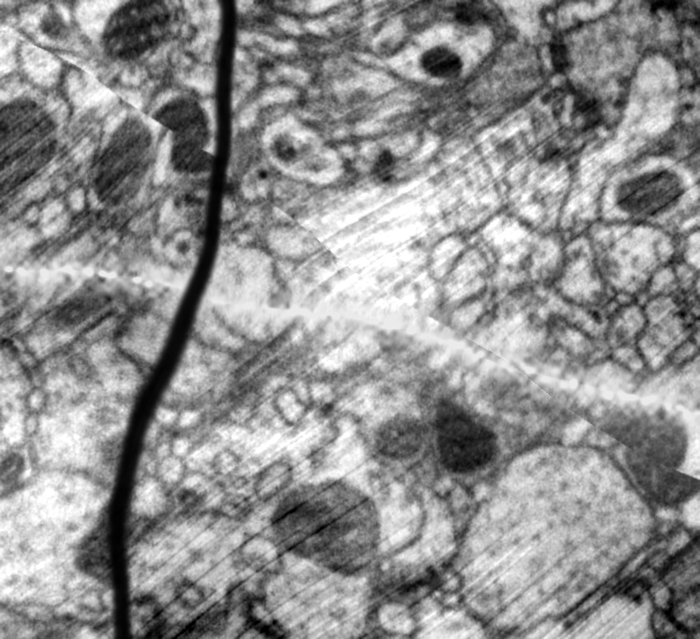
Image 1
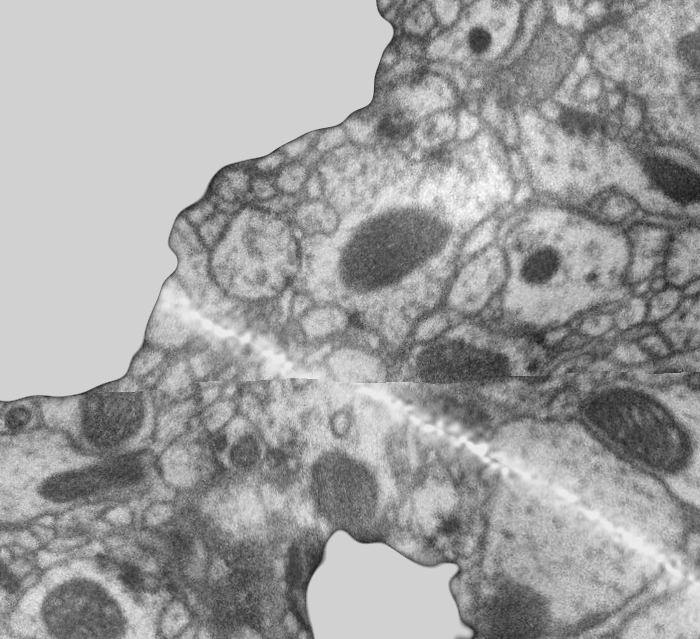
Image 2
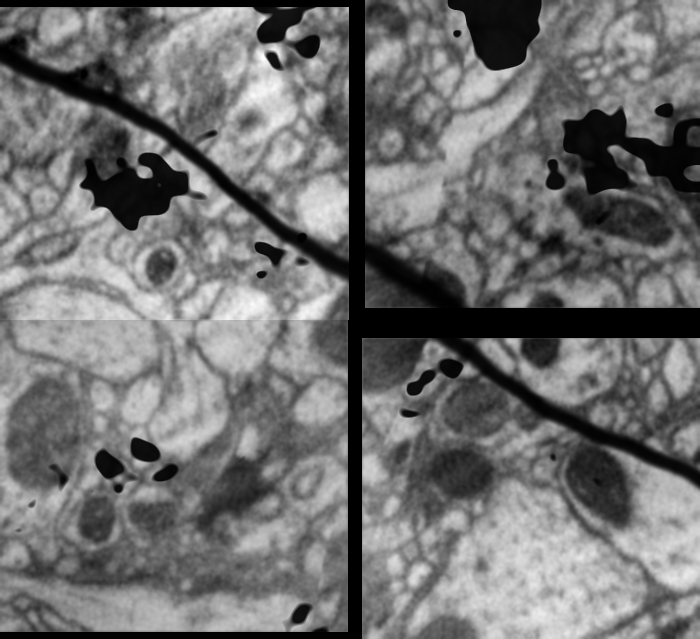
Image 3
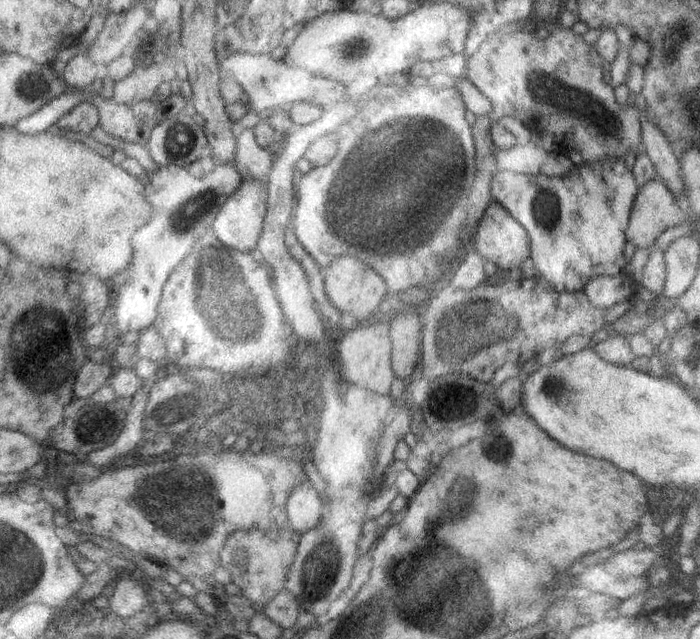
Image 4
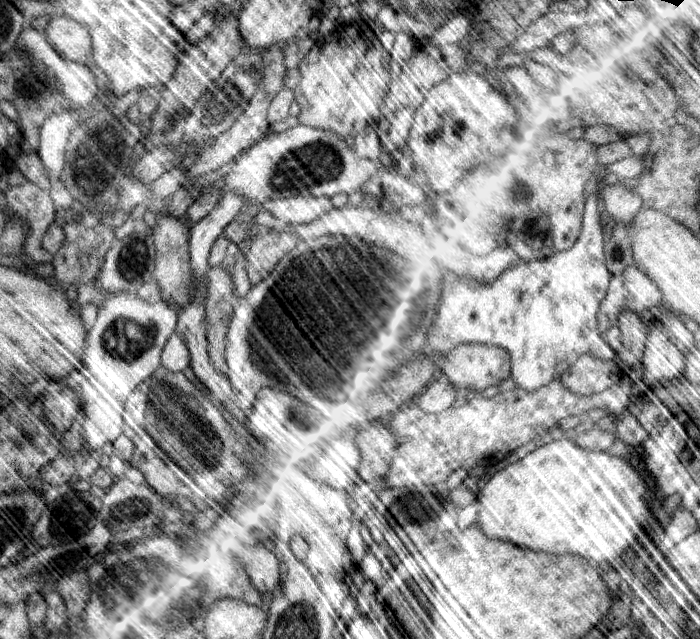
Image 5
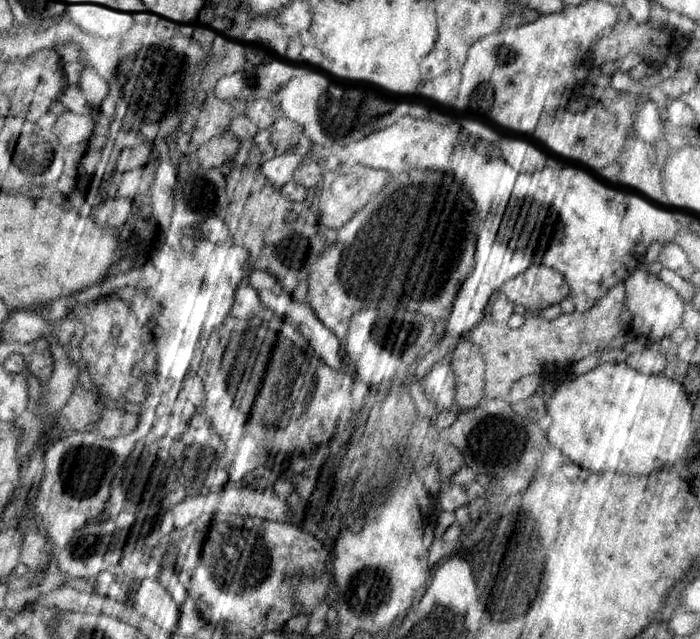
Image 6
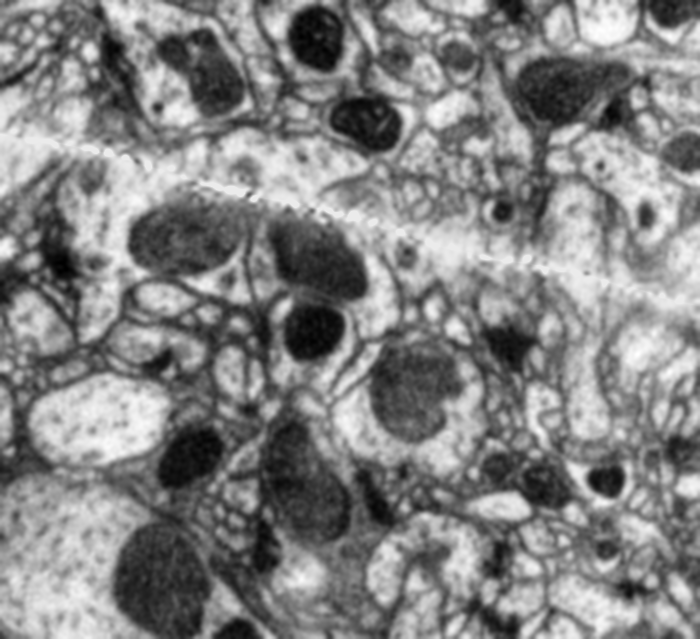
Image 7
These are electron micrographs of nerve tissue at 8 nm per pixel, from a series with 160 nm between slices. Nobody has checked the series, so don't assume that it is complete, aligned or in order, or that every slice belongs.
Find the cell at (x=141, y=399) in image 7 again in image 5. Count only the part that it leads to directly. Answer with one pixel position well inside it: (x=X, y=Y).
(x=558, y=500)

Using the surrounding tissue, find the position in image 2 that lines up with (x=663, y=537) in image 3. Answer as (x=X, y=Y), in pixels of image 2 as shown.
(x=693, y=459)

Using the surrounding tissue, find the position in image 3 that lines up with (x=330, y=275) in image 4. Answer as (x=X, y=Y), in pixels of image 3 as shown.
(x=302, y=404)

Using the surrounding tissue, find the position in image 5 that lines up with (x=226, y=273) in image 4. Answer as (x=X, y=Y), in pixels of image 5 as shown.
(x=170, y=391)

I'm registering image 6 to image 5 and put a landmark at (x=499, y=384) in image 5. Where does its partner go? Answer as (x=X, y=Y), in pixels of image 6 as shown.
(x=555, y=302)

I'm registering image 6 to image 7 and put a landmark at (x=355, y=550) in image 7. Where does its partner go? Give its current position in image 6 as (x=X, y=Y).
(x=336, y=546)

